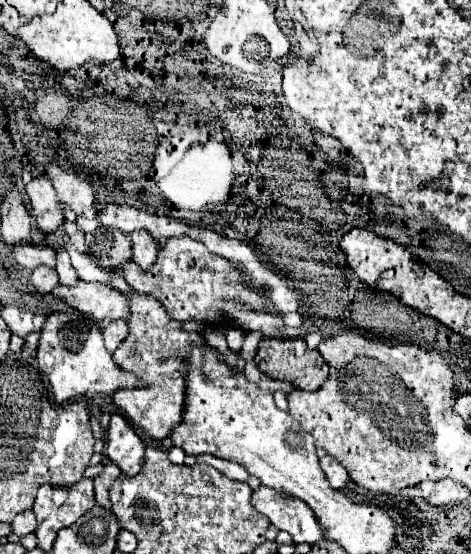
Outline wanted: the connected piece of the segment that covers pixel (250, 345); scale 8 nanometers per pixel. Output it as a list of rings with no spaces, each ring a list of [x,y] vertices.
[[[253,331],[253,333],[247,333],[247,335],[245,335],[245,339],[243,339],[243,347],[241,347],[241,355],[243,355],[243,359],[249,361],[249,359],[255,357],[255,353],[257,353],[257,345],[259,345],[261,337],[263,337],[261,331]]]

